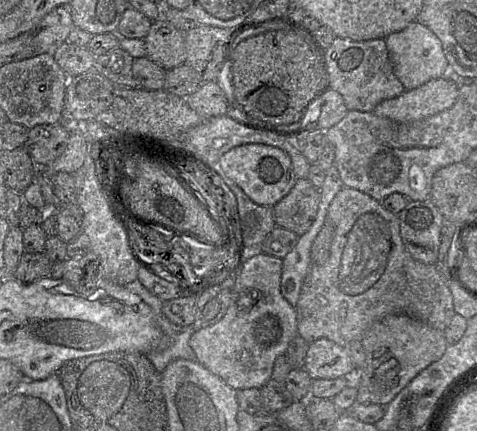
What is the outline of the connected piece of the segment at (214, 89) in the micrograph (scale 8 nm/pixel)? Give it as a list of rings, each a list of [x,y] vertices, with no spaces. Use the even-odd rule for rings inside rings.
[[[216,81],[204,82],[193,94],[186,97],[186,101],[204,119],[228,113],[227,98]]]

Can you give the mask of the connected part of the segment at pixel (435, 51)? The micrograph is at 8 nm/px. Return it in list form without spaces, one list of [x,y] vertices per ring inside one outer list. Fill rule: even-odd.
[[[418,20],[410,23],[403,30],[388,35],[385,39],[395,74],[406,91],[449,73],[449,63],[442,42],[428,27]]]

